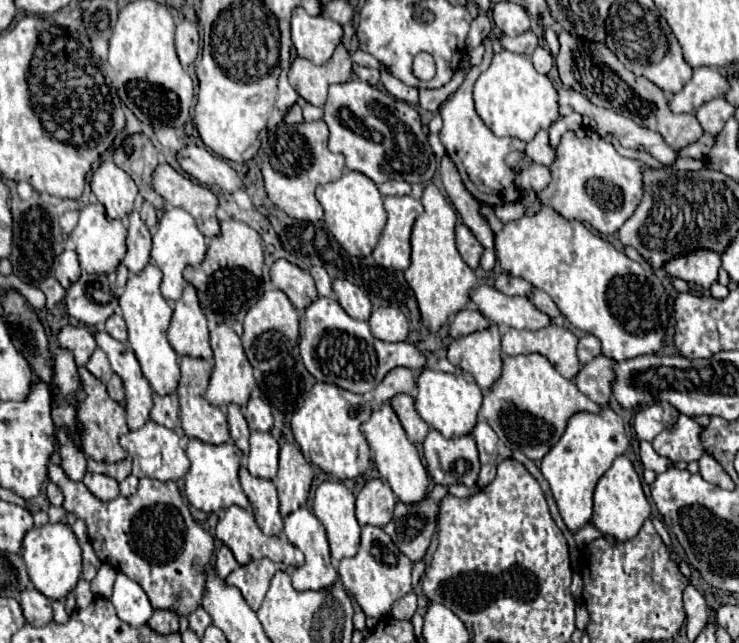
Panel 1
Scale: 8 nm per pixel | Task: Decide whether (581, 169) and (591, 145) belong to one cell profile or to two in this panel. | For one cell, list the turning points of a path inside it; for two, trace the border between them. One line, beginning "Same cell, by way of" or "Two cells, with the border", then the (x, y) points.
Same cell, by way of (583, 151)

